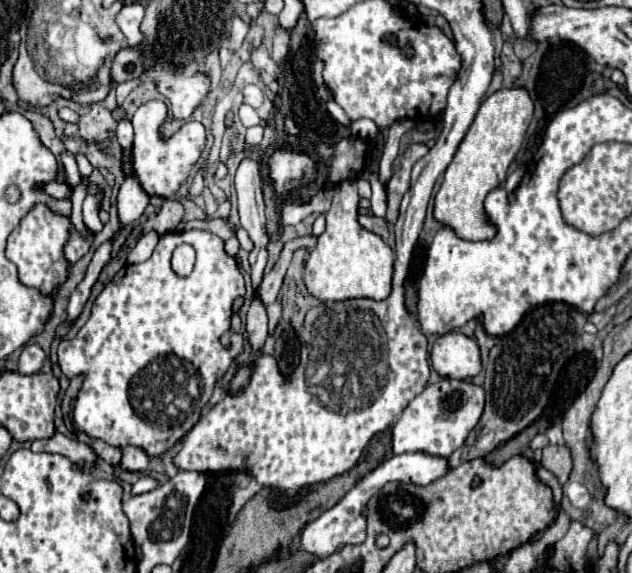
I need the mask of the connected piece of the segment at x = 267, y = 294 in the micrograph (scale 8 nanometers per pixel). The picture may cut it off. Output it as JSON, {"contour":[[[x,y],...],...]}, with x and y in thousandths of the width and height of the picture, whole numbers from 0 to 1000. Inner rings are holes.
{"contour":[[[495,410],[495,414],[467,417],[467,421],[460,421],[460,424],[454,424],[454,428],[448,431],[448,442],[445,442],[441,459],[432,466],[432,473],[429,473],[429,476],[416,480],[416,487],[413,487],[410,501],[403,504],[403,515],[400,515],[400,518],[403,518],[403,522],[410,522],[410,525],[416,529],[416,536],[429,532],[429,529],[438,522],[438,511],[441,511],[441,504],[445,504],[448,480],[451,480],[451,473],[454,473],[454,462],[457,462],[457,455],[460,455],[464,438],[467,438],[470,431],[495,431],[495,428],[498,428],[498,421],[502,421],[502,414]]]}

